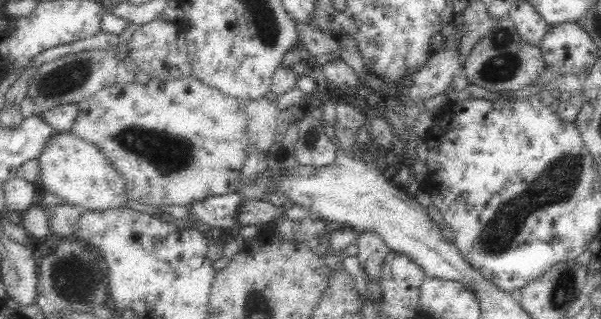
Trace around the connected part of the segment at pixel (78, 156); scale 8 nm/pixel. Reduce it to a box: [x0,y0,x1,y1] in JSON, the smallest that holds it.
[36,131,133,211]

